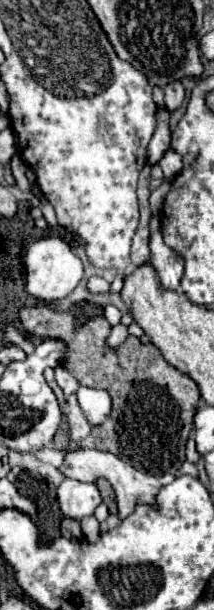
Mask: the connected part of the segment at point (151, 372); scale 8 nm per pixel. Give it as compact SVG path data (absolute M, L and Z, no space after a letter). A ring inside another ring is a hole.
M22 307L18 311L20 321L24 331L28 333L42 333L42 337L54 337L66 343L66 357L64 357L64 367L78 379L80 385L94 387L94 389L104 389L112 397L112 411L108 419L102 425L96 425L86 439L80 443L72 443L72 449L84 447L84 449L100 449L100 451L110 451L118 455L122 461L136 469L146 469L150 471L152 467L158 467L160 471L176 473L180 465L186 461L184 447L186 439L194 427L194 411L198 407L198 385L186 375L174 369L170 363L164 361L160 351L148 343L142 345L138 337L128 337L122 347L110 349L106 347L106 339L110 335L110 325L104 317L90 317L84 323L80 323L72 313L58 313L48 307Z

